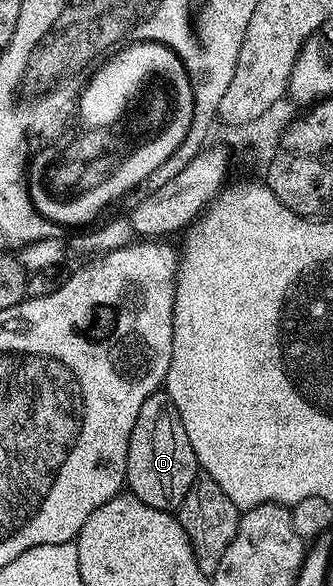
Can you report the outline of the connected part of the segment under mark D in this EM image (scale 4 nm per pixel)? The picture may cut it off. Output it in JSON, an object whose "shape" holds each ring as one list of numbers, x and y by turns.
{"shape":[[166,390,154,391,145,397,141,413,129,437,129,453,125,457,125,483,130,494,136,495,153,509,174,512,185,501,185,493,197,482,201,468,189,445,189,433,181,425,181,413,168,397]]}

